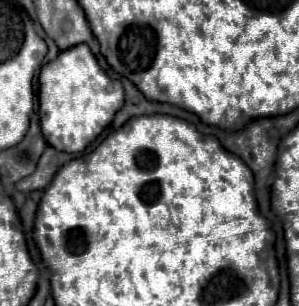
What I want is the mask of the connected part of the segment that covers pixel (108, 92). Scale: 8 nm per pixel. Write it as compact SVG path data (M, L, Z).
M86 44L62 50L56 60L42 66L38 84L40 128L46 142L60 152L74 154L86 150L124 104L122 84L106 76Z

